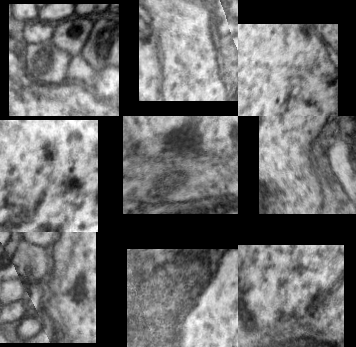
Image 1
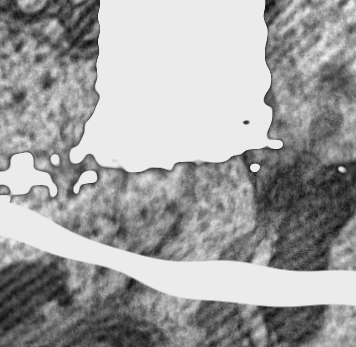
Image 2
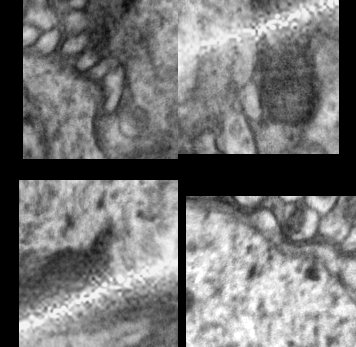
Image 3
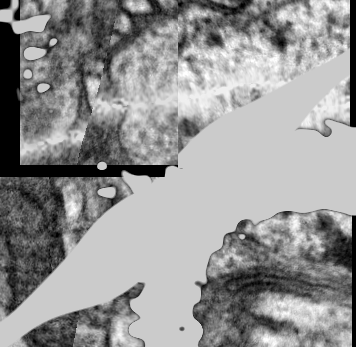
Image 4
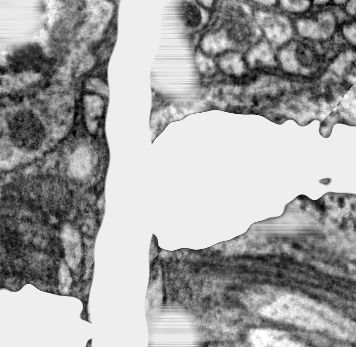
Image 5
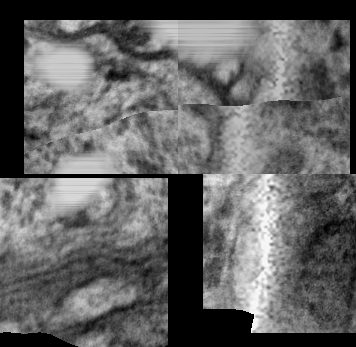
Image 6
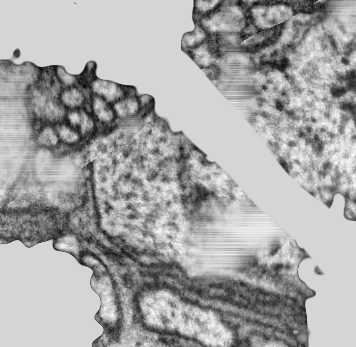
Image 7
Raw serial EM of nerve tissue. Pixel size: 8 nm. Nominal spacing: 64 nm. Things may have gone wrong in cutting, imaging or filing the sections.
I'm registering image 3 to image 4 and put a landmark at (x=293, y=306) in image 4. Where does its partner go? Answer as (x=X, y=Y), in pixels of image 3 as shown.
(x=114, y=333)

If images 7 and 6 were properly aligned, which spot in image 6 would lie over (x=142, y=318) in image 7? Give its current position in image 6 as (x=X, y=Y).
(x=211, y=270)

